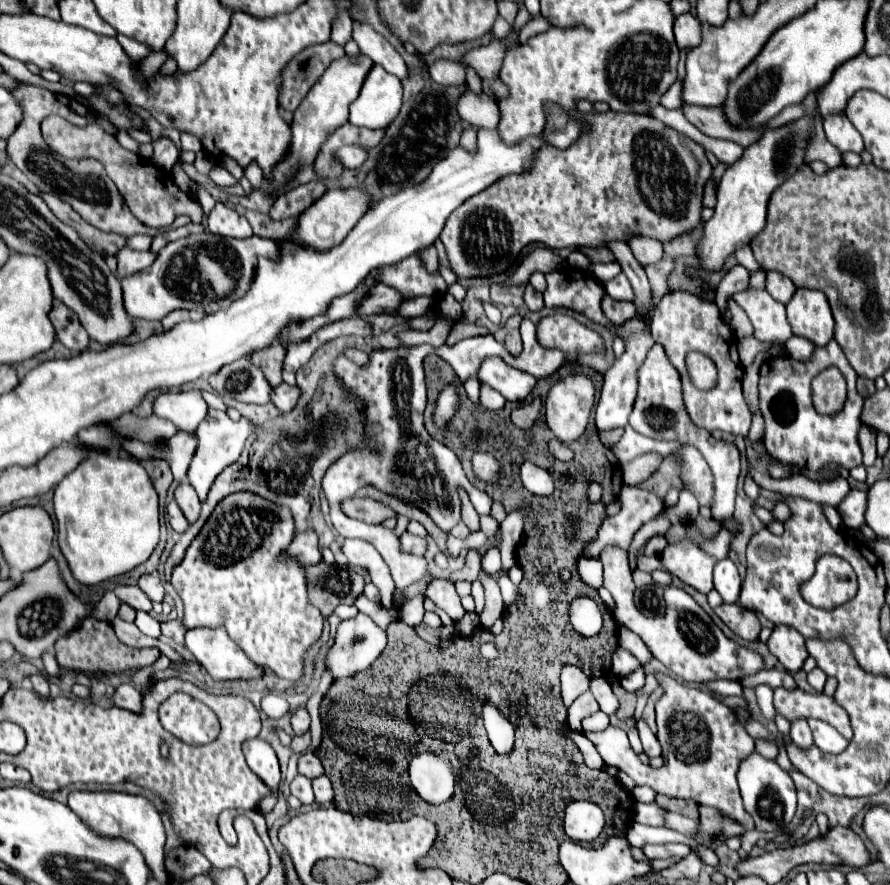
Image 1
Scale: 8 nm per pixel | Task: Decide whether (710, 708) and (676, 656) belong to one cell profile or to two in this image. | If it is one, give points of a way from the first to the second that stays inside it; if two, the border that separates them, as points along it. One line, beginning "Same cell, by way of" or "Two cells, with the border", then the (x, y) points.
Two cells, with the border (666, 671), (670, 674), (673, 674), (678, 680), (682, 680), (684, 684), (691, 684), (692, 686), (704, 686)

